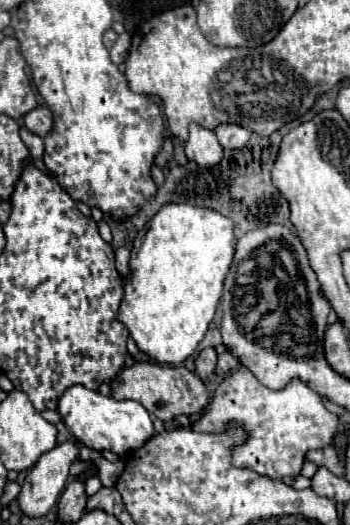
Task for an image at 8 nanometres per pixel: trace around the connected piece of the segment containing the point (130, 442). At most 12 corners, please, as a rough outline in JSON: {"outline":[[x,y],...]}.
{"outline":[[83,385],[57,413],[79,443],[127,455],[153,435],[141,403]]}

